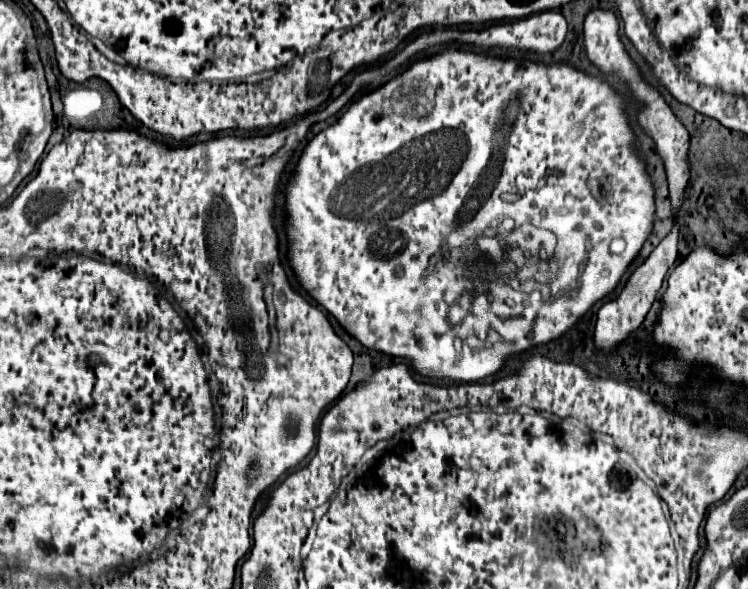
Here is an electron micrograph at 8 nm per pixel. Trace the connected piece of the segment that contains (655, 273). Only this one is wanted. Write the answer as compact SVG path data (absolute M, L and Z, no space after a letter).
M678 226L672 228L672 232L650 252L650 256L632 272L632 276L628 278L628 282L624 284L622 292L614 298L614 300L608 300L602 304L602 308L598 310L598 320L596 320L596 332L594 332L594 342L600 350L614 350L614 346L618 342L622 342L632 330L636 330L642 320L646 318L650 306L654 304L660 288L662 288L662 282L664 282L664 276L666 272L674 266L676 258L678 258Z

